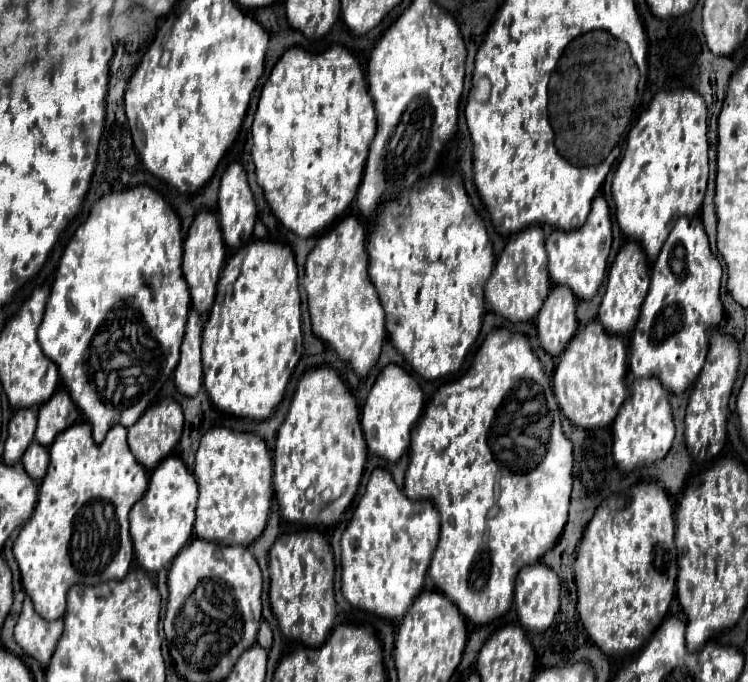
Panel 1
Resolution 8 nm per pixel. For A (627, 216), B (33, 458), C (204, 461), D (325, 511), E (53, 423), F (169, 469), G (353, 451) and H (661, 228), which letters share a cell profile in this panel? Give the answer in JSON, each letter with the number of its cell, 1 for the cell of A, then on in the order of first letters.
{"A":1,"B":2,"C":3,"D":4,"E":5,"F":6,"G":4,"H":1}

